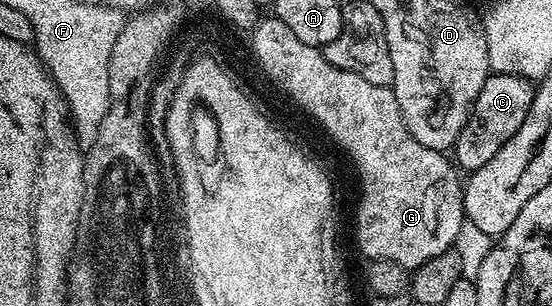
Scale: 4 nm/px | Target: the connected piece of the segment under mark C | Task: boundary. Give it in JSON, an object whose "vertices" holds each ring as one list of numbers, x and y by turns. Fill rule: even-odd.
{"vertices":[[491,72,484,87,480,87,474,109,452,150,453,160,459,170,473,171,484,167,484,163,488,163,488,159,492,159,492,155,496,155,496,151,500,151,500,147,504,147,504,143,508,143,508,139,512,139,512,135,520,131,520,123,524,123,532,107,534,90,535,86,525,77]]}

